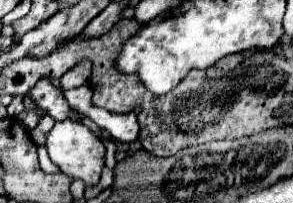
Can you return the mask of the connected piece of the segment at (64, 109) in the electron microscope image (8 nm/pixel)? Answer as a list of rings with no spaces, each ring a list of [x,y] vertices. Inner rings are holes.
[[[40,79],[32,91],[28,91],[30,99],[34,101],[37,109],[44,111],[54,121],[64,121],[64,119],[72,119],[72,121],[82,121],[82,113],[76,111],[76,117],[72,117],[72,107],[68,105],[68,101],[64,99],[62,91],[56,89],[48,79]]]

